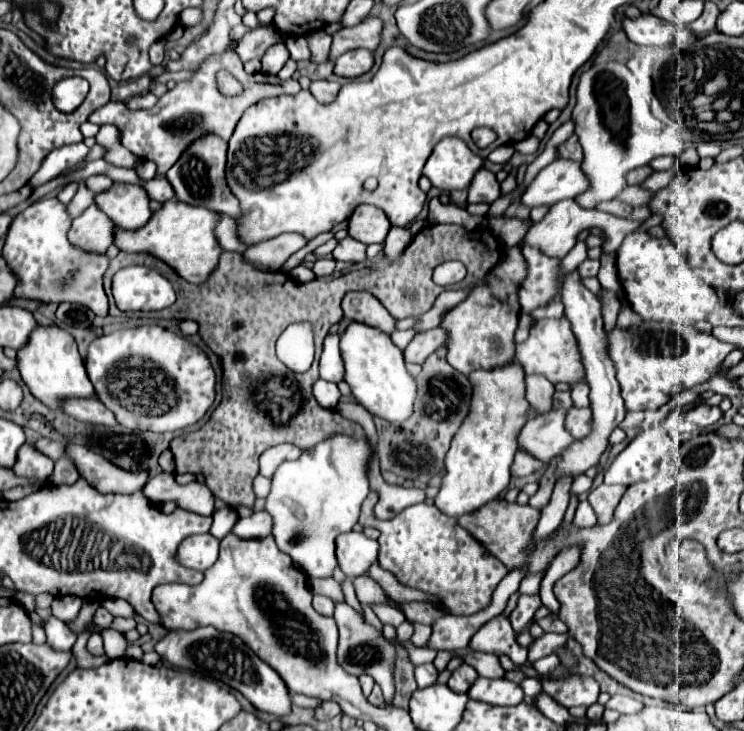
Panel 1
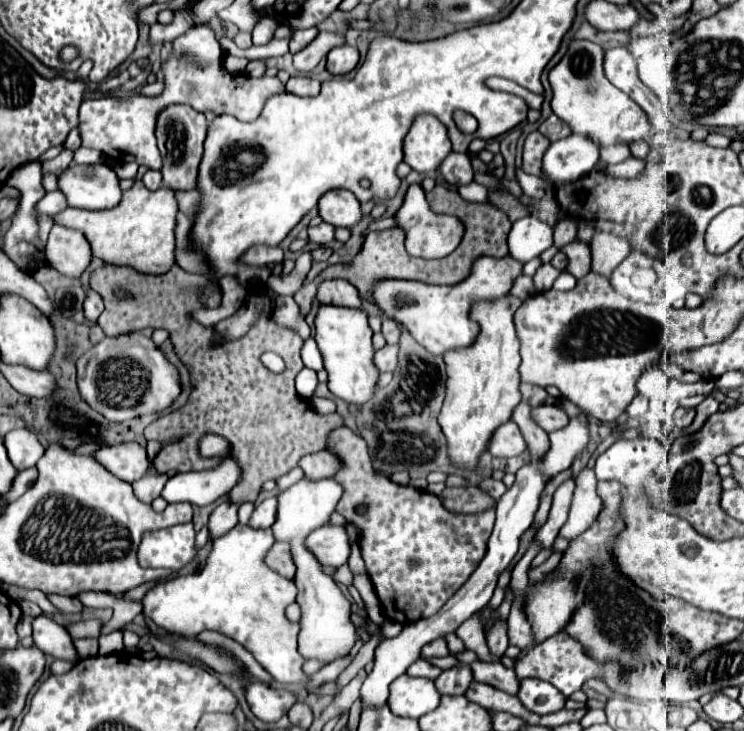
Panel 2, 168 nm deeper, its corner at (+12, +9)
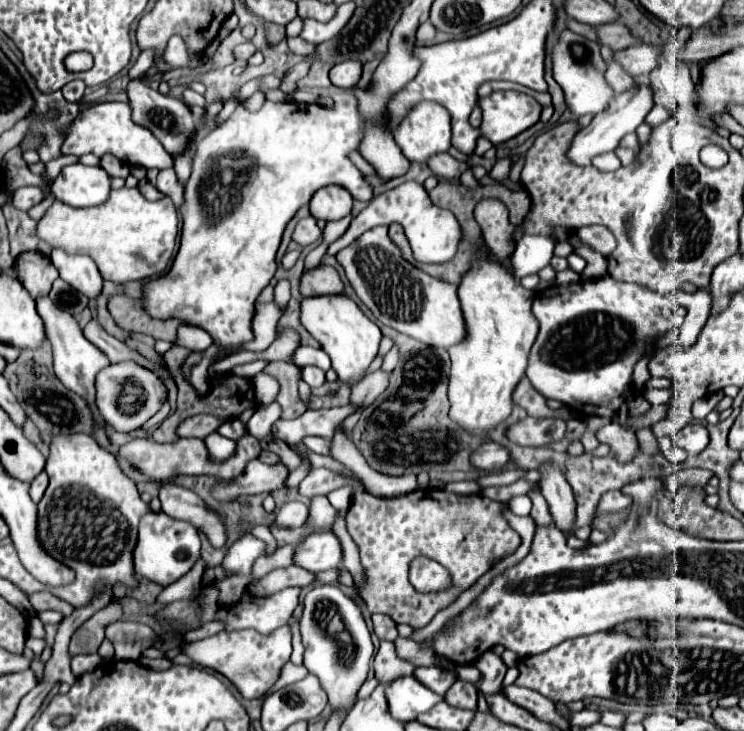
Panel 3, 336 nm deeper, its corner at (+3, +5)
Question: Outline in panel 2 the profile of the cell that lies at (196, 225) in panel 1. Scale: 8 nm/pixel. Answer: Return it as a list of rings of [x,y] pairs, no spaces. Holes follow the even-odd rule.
[[[140,179],[128,191],[122,191],[120,205],[104,211],[88,211],[66,207],[54,215],[54,223],[84,233],[92,247],[92,255],[110,265],[128,265],[138,273],[160,275],[174,265],[174,225],[178,203],[174,191],[160,187],[150,191]]]

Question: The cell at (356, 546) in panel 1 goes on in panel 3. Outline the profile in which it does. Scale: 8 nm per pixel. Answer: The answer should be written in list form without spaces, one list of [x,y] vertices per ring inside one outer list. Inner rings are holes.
[[[313,533],[297,547],[295,563],[307,571],[325,571],[337,569],[343,563],[343,549],[335,533]]]

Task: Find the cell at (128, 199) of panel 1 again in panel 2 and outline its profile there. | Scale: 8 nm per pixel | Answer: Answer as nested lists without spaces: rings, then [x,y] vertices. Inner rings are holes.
[[[104,163],[64,169],[58,175],[58,189],[66,195],[68,207],[78,209],[112,209],[122,197],[116,173]]]

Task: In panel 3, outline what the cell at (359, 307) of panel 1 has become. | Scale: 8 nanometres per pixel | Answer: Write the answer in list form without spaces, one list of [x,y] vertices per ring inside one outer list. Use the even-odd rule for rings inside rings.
[[[319,265],[317,269],[305,271],[301,277],[301,293],[305,297],[319,295],[345,295],[345,285],[333,267]]]

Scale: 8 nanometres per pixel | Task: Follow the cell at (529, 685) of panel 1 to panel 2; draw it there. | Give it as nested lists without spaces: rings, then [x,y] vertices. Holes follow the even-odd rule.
[[[524,679],[520,681],[518,699],[522,705],[538,715],[548,715],[564,709],[566,697],[560,695],[550,683],[536,681],[536,679]]]

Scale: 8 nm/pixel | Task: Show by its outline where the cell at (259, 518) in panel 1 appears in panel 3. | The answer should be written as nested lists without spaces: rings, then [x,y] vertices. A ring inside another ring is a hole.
[[[287,501],[275,509],[275,525],[285,529],[297,529],[307,519],[307,505],[301,501]]]

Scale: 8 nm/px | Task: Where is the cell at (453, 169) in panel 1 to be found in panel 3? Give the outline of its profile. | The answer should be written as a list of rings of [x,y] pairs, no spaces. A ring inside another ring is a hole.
[[[421,101],[401,121],[395,131],[395,141],[409,161],[427,163],[437,153],[451,149],[449,113],[433,103]]]

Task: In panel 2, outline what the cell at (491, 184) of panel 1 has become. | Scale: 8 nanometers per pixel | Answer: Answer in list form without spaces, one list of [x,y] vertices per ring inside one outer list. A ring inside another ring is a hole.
[[[450,153],[438,167],[438,171],[442,173],[442,177],[450,183],[450,185],[464,185],[472,181],[472,165],[466,153]]]

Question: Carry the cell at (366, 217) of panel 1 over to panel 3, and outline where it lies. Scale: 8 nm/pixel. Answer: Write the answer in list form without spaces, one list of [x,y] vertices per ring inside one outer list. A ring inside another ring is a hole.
[[[327,185],[313,195],[309,209],[315,219],[337,221],[351,213],[353,197],[347,189],[341,189],[339,185]]]

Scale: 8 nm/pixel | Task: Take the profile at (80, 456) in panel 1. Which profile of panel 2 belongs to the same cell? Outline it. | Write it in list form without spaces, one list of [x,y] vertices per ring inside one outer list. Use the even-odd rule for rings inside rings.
[[[120,443],[120,445],[104,445],[94,457],[118,479],[126,483],[134,483],[148,471],[148,455],[146,447],[138,443]]]

